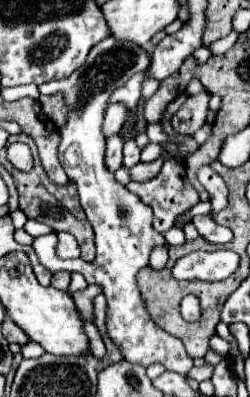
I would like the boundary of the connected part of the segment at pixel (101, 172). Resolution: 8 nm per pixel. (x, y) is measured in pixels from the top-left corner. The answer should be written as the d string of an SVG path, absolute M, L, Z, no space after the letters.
M110 36L90 50L82 68L78 68L70 78L38 86L40 94L54 94L54 92L66 94L66 104L70 112L66 126L60 128L62 140L58 156L70 182L76 184L84 212L88 212L88 222L96 232L96 258L94 262L85 262L79 258L67 260L58 258L56 248L50 246L50 238L54 238L54 234L34 238L32 248L36 250L40 264L52 274L58 270L80 272L88 284L100 284L104 288L104 296L108 302L106 308L108 336L120 348L124 360L142 364L144 368L154 362L160 362L166 366L166 370L186 376L186 372L192 368L192 358L186 354L182 340L170 336L152 322L150 314L144 310L144 302L140 298L140 290L136 284L136 270L148 266L148 258L154 246L164 246L166 240L160 232L152 228L152 210L142 200L138 200L138 196L130 194L122 184L116 184L114 174L110 174L108 168L104 166L106 140L102 136L102 122L108 98L112 90L124 86L134 74L146 70L146 66L148 66L148 54L144 48L132 42L118 42Z

